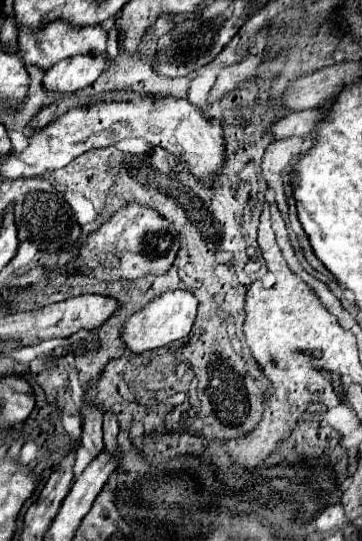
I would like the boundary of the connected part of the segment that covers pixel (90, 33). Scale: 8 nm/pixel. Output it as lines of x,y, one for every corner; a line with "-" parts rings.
53,22
53,24
47,24
39,32
21,30
21,34
19,34
19,56
25,66
35,66
45,72
59,60
65,60
65,58
71,58
77,54
95,54
95,56
105,54
109,58
107,32
101,26
85,26
83,30
75,30
75,28
67,26
65,22

